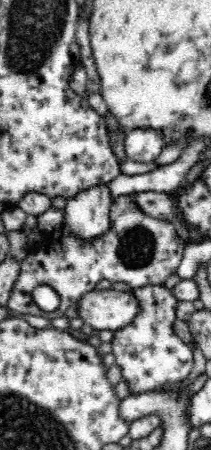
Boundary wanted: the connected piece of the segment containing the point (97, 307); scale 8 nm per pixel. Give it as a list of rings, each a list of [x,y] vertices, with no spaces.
[[[93,290],[80,297],[75,308],[78,317],[92,329],[116,332],[132,323],[138,313],[138,301],[133,293]]]

